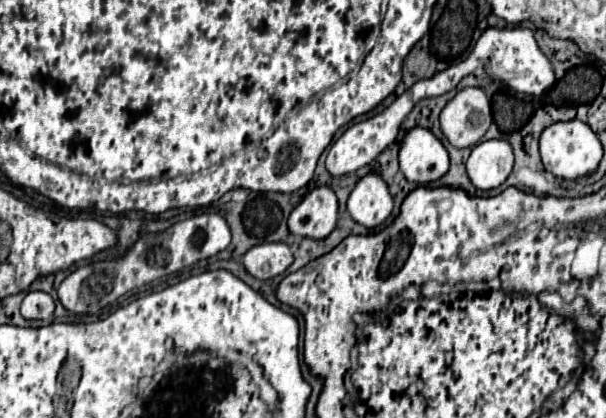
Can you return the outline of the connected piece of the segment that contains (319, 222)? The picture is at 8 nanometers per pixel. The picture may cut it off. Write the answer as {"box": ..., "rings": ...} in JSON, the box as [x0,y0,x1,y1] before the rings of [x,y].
{"box":[288,185,338,239],"rings":[[[328,185],[312,189],[290,213],[288,227],[292,233],[312,239],[328,237],[338,221],[338,201]]]}

